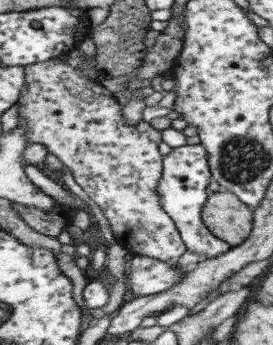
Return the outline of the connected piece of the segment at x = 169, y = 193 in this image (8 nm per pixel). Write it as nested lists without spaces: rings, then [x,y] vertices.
[[[200,142],[195,145],[186,144],[172,148],[171,152],[163,158],[162,180],[158,183],[158,188],[155,189],[164,210],[174,220],[174,225],[177,226],[186,248],[199,254],[201,261],[225,254],[232,248],[228,242],[213,235],[205,227],[201,218],[203,205],[210,195],[207,188],[212,178],[207,158],[207,153]]]

